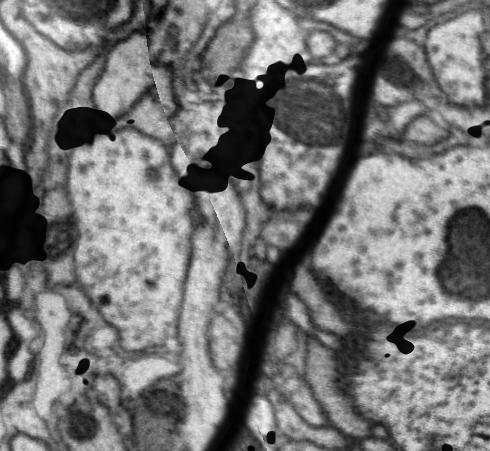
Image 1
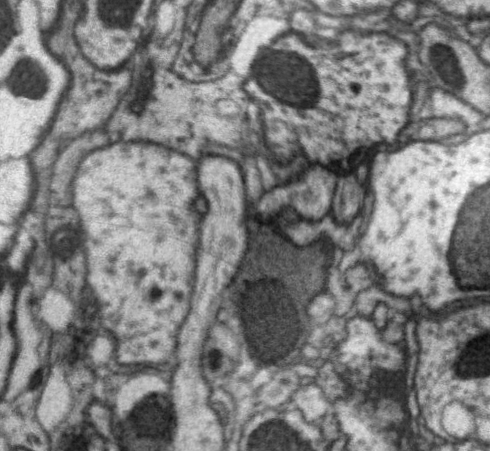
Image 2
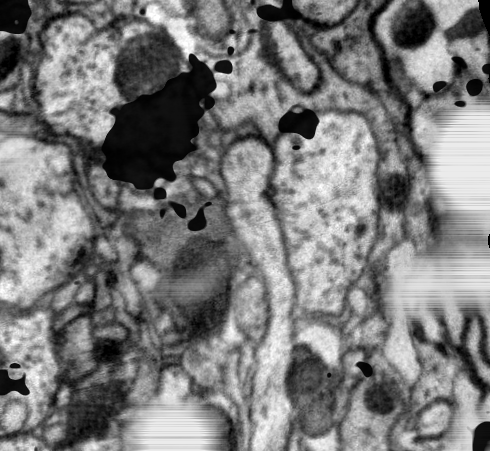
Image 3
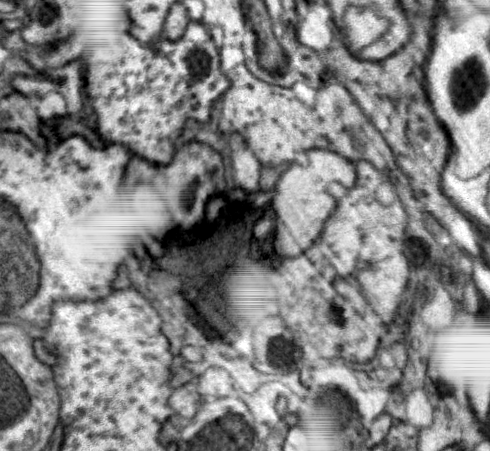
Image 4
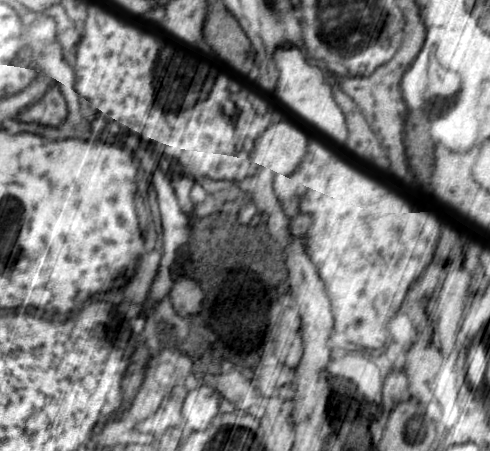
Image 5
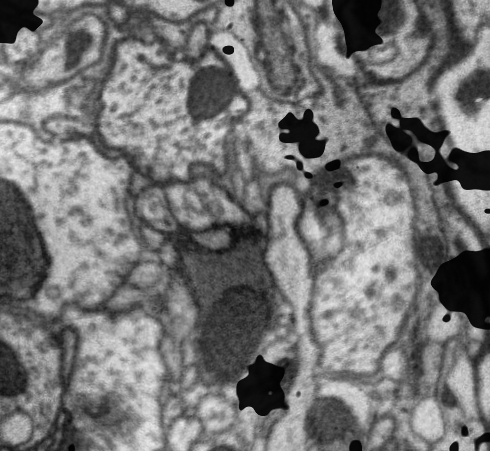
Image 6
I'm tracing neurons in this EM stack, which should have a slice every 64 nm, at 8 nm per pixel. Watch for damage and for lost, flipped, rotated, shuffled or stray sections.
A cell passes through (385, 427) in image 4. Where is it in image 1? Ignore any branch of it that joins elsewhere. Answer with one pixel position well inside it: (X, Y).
(107, 388)

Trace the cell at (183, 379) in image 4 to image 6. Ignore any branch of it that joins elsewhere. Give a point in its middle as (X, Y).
(174, 408)

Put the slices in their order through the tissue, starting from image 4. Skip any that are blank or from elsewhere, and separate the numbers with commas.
4, 6, 2, 3, 1, 5

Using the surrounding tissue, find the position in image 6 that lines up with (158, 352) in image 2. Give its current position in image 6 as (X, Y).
(335, 361)

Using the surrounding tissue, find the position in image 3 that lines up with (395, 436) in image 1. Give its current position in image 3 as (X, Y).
(52, 406)

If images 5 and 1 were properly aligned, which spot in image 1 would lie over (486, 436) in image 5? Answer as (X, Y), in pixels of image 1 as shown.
(3, 428)

